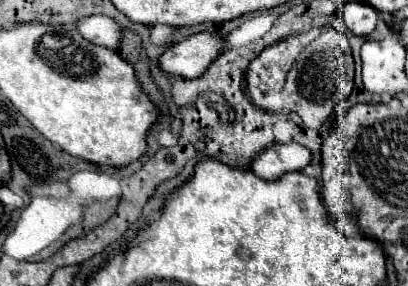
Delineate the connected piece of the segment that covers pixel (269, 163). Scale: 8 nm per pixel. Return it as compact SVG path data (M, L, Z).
M274 143L252 159L252 171L262 179L278 179L288 171L302 171L310 163L310 151L298 143Z

